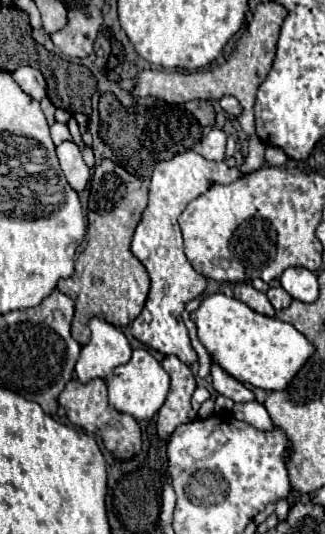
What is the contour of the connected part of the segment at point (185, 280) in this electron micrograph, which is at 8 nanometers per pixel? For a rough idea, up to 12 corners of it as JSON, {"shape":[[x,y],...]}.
{"shape":[[195,151],[159,161],[131,241],[151,291],[133,337],[197,361],[181,313],[207,279],[177,217],[237,177]]}

